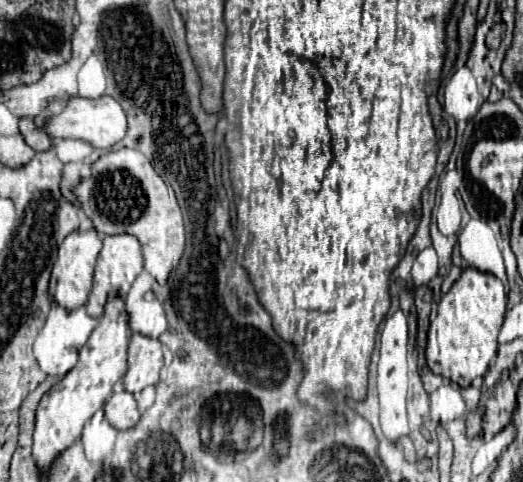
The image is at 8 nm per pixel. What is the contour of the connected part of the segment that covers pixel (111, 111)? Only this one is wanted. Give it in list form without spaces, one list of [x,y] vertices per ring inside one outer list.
[[[103,96],[97,100],[89,100],[89,98],[71,98],[67,108],[51,118],[47,122],[47,134],[49,136],[57,136],[57,138],[79,138],[89,142],[95,148],[111,148],[117,142],[121,142],[127,134],[127,114],[121,108],[121,104],[117,104],[115,98],[111,96]]]

